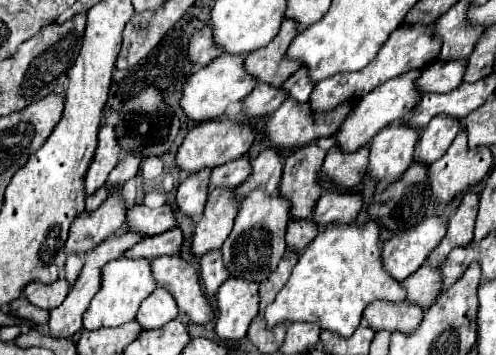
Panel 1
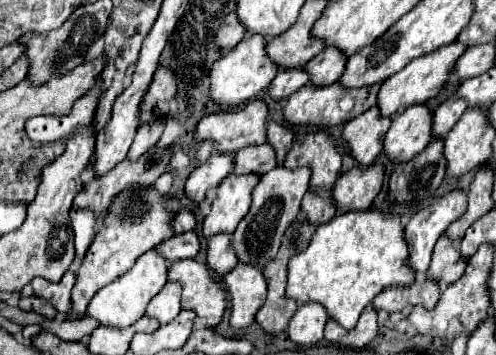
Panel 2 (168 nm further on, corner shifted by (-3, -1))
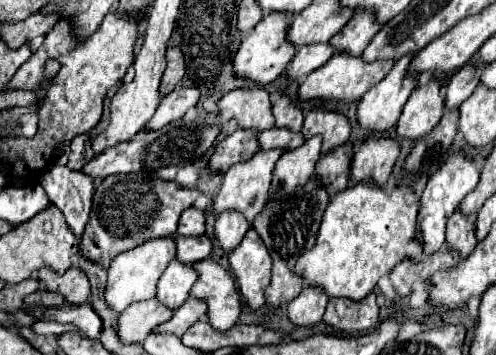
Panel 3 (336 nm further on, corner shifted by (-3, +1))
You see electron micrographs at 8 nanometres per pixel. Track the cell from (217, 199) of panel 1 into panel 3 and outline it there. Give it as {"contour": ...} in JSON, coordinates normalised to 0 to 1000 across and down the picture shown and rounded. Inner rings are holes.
{"contour":[[[571,423],[518,428],[506,451],[466,468],[450,496],[450,524],[446,524],[442,546],[429,563],[429,608],[438,614],[446,597],[474,592],[474,597],[486,597],[498,614],[502,631],[510,631],[514,608],[538,575],[538,535],[542,535],[542,518],[546,518],[546,479],[550,479],[550,468],[554,468],[554,456],[563,451],[567,434],[571,434]]]}

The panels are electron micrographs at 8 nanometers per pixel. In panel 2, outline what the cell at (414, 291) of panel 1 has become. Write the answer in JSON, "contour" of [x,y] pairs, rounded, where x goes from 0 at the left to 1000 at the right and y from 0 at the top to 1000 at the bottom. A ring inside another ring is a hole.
{"contour":[[[889,665],[877,687],[877,710],[873,710],[873,732],[861,761],[861,777],[881,789],[885,800],[897,794],[897,806],[905,806],[933,777],[938,749],[942,749],[942,727],[925,715],[921,682],[913,682],[901,665]]]}

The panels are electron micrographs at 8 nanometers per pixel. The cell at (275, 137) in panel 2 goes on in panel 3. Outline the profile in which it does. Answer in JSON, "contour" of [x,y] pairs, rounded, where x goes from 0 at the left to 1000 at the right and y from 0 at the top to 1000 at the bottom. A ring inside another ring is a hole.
{"contour":[[[567,270],[550,299],[554,355],[558,361],[583,361],[587,372],[603,372],[611,355],[611,315],[579,270]]]}

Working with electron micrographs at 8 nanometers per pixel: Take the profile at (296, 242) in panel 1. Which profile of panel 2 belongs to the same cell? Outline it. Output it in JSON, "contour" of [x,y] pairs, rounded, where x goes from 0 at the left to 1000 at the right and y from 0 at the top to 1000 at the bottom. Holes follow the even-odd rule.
{"contour":[[[627,535],[611,552],[607,592],[619,603],[627,631],[651,631],[663,614],[671,614],[675,597],[679,597],[675,569],[663,546],[639,546],[639,541],[627,541]]]}

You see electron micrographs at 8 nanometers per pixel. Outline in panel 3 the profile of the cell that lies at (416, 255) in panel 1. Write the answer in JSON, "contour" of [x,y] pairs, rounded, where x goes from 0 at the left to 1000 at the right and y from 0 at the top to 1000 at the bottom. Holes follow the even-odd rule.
{"contour":[[[933,428],[925,434],[909,434],[901,439],[897,462],[885,473],[885,485],[877,485],[877,496],[865,501],[849,569],[845,569],[845,676],[853,687],[853,710],[857,715],[877,715],[889,704],[893,682],[897,682],[897,631],[905,620],[905,608],[925,586],[929,563],[962,524],[966,513],[966,468],[958,456],[950,456]]]}

